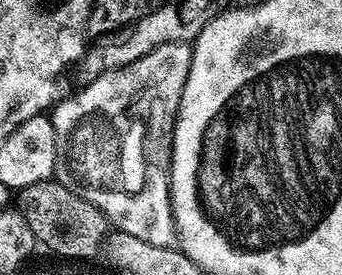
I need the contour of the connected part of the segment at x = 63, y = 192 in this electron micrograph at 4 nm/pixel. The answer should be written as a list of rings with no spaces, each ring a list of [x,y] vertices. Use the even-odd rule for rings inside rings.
[[[53,178],[34,182],[34,186],[19,189],[20,204],[18,211],[26,218],[26,226],[36,236],[41,245],[45,244],[60,256],[92,256],[101,251],[103,240],[110,225],[103,214],[86,198],[82,198],[71,188]]]

